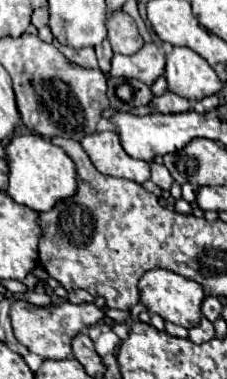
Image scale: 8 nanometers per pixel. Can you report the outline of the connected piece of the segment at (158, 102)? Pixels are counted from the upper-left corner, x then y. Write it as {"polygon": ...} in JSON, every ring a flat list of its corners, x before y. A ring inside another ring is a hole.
{"polygon":[[167,91,161,97,155,97,153,105,155,105,157,113,185,113,185,111,193,109,193,105,187,99,179,97,179,95,171,93,171,91]]}

